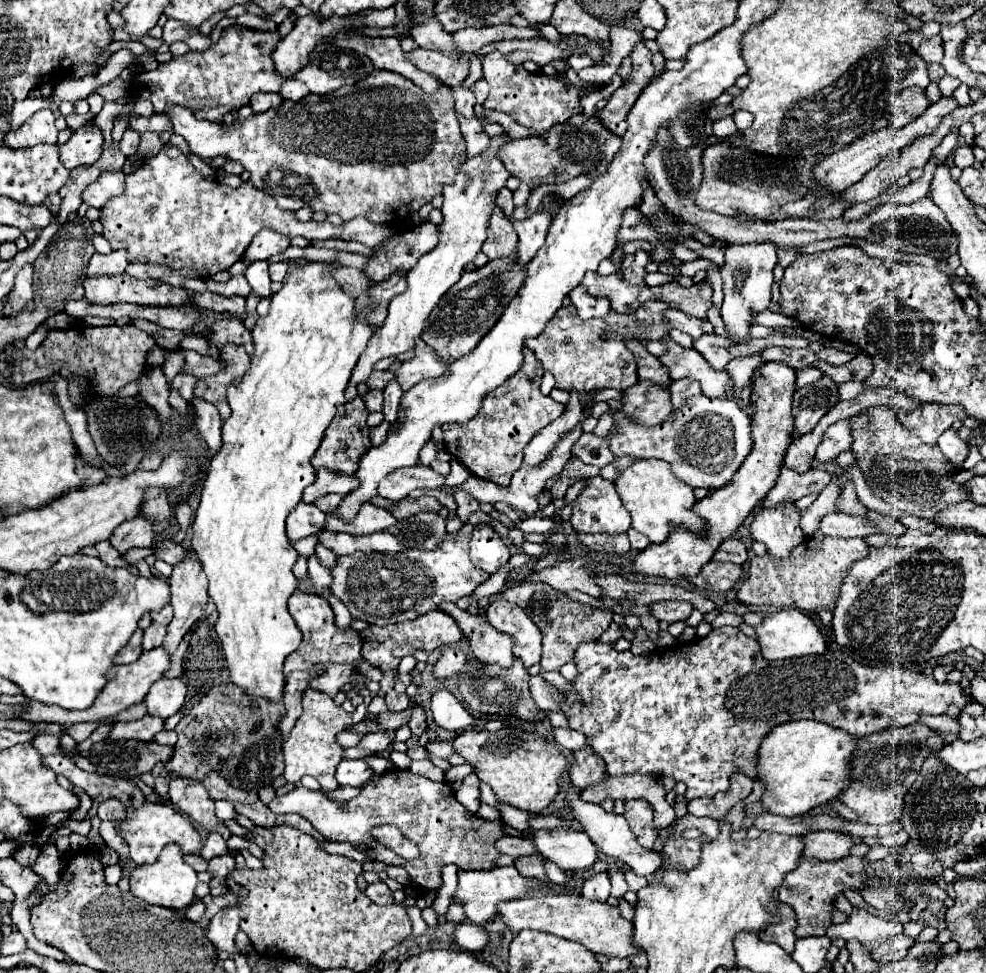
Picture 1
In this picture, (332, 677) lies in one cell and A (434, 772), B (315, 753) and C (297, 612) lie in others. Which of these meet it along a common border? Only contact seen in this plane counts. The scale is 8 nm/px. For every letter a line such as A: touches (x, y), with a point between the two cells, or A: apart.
A: apart
B: touches (322, 692)
C: touches (341, 663)

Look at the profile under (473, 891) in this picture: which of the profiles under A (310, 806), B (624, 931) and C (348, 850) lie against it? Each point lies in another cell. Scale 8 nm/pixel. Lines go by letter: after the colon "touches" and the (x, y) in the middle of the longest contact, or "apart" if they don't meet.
A: touches (477, 870)
B: touches (511, 900)
C: apart

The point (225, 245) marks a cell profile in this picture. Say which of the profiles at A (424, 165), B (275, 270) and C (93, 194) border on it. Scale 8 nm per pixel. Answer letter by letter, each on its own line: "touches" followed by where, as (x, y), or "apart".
A: touches (270, 196)
B: apart
C: touches (116, 196)

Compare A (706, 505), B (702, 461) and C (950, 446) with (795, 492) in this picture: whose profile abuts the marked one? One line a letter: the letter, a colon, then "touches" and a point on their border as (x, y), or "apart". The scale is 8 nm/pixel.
A: touches (773, 486)
B: apart
C: apart

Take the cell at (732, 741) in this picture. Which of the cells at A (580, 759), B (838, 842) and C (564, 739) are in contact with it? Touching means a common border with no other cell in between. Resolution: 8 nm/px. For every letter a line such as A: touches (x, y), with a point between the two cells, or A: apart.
A: touches (601, 757)
B: apart
C: touches (580, 732)

